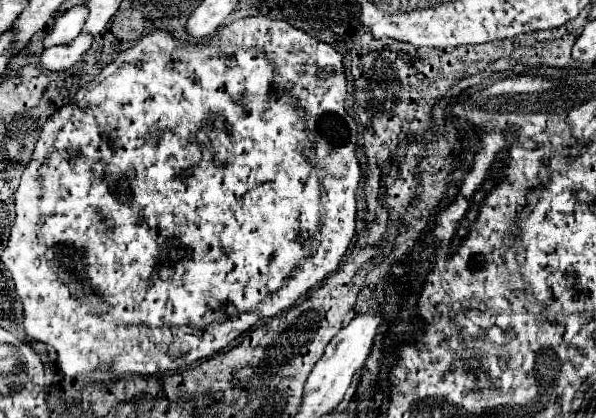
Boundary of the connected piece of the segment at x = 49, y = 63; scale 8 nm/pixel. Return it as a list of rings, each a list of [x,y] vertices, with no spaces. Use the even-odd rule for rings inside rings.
[[[82,33],[78,39],[74,39],[72,43],[64,43],[64,45],[54,45],[44,49],[40,65],[44,69],[50,71],[62,71],[72,67],[92,45],[92,35],[90,33]]]

